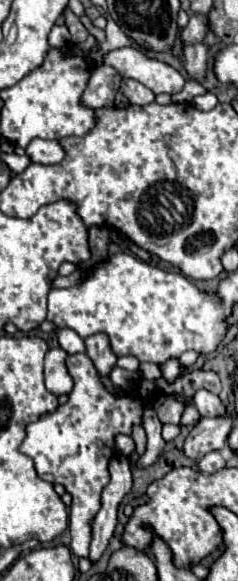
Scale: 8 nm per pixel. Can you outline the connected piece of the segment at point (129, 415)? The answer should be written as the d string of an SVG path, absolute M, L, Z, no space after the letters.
M68 354L66 368L74 380L74 388L68 394L68 402L58 406L54 412L42 414L36 422L28 426L26 440L20 450L32 458L38 476L52 484L62 484L72 496L70 506L70 534L72 534L72 552L76 556L88 556L92 542L92 522L102 506L100 494L110 482L108 464L114 458L114 438L118 434L132 434L132 426L142 424L142 414L150 400L158 394L166 396L194 396L196 390L206 388L212 394L220 394L220 378L212 370L184 370L174 382L168 382L164 376L156 380L140 378L136 388L128 394L118 390L118 396L108 392L100 382L98 372L92 360L84 354Z

